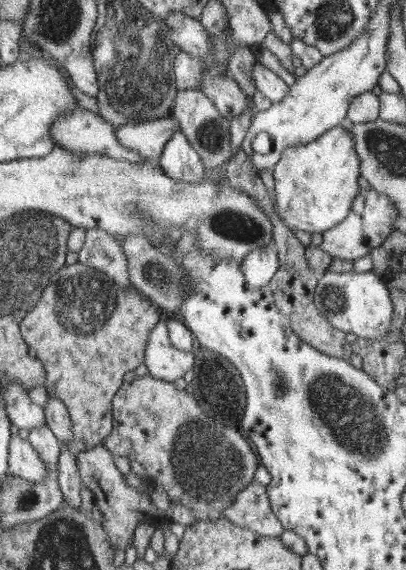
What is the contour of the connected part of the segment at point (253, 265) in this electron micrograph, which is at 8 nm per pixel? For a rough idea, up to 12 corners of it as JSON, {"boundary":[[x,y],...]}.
{"boundary":[[273,245],[254,249],[241,263],[255,287],[267,283],[279,269]]}

